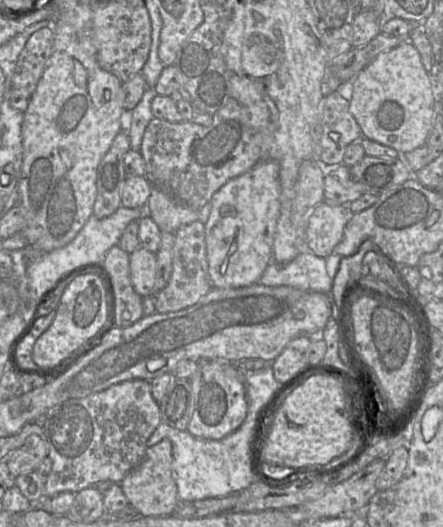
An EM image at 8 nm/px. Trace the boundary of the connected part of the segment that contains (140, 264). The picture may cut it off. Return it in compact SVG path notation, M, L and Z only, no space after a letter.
M138 246L130 253L130 279L134 290L141 297L153 296L156 279L156 254Z

